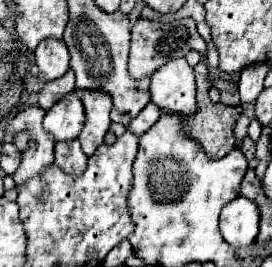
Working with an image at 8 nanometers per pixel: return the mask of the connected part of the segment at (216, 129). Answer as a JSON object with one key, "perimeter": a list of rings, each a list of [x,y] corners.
{"perimeter":[[[200,61],[194,67],[196,87],[198,87],[198,113],[186,117],[188,129],[192,137],[204,147],[206,155],[212,159],[220,159],[228,151],[236,147],[234,125],[242,113],[240,107],[228,107],[224,103],[212,103],[208,97],[210,79],[208,65]]]}

